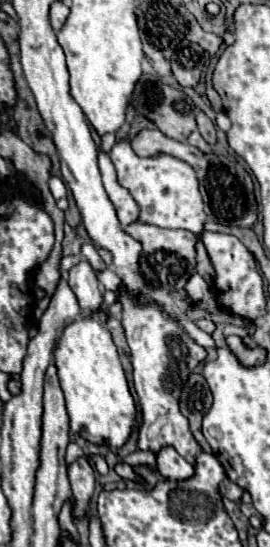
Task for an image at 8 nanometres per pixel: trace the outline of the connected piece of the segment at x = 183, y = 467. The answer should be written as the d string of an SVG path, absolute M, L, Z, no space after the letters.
M162 448L156 456L158 472L166 480L190 480L194 476L194 466L186 462L174 448Z

